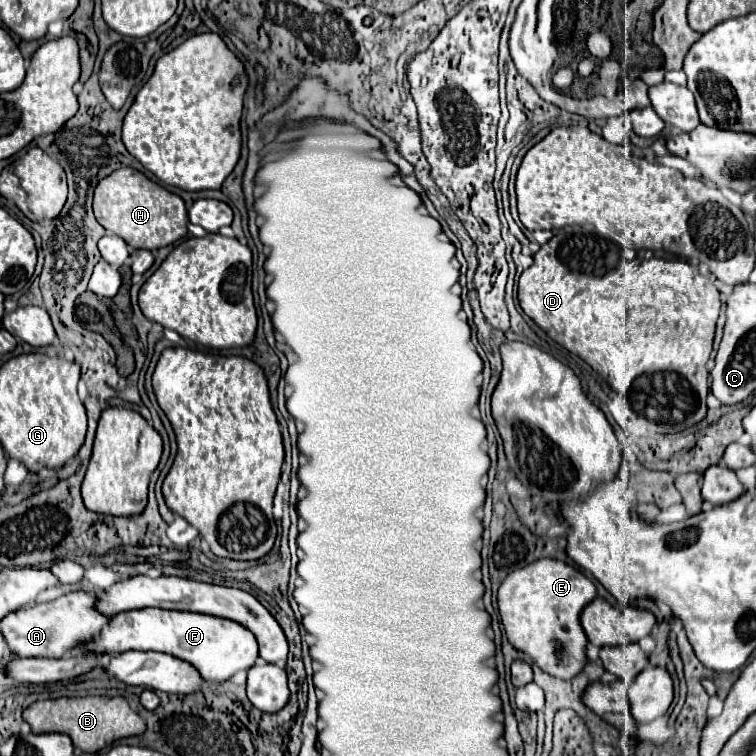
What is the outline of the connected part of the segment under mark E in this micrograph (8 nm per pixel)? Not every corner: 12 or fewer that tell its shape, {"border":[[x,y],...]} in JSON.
{"border":[[557,559],[505,577],[511,647],[569,681],[587,663],[594,581]]}

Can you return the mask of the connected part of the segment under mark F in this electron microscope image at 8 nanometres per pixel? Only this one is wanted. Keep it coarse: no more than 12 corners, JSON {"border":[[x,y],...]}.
{"border":[[155,607],[115,615],[75,653],[159,651],[227,681],[257,661],[243,625]]}

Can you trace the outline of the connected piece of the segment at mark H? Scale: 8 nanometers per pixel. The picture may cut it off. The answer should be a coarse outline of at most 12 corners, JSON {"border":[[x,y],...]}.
{"border":[[131,167],[97,183],[93,213],[129,247],[187,237],[183,199]]}

